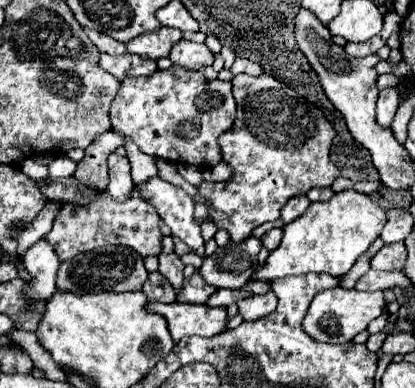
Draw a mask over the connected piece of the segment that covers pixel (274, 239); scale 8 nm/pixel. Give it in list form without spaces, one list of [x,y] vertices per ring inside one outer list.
[[[272,229],[262,237],[262,243],[268,251],[274,251],[280,245],[280,241],[282,241],[282,229]]]

